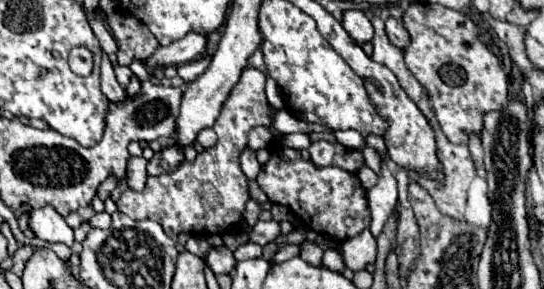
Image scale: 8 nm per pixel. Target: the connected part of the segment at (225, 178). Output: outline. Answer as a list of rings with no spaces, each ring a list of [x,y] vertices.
[[[244,70],[242,78],[238,80],[238,84],[230,90],[226,102],[222,104],[222,112],[218,116],[218,120],[214,122],[214,132],[218,136],[218,144],[212,148],[206,148],[198,154],[198,158],[194,162],[180,162],[174,172],[166,172],[160,174],[156,178],[148,178],[144,190],[136,192],[136,190],[124,190],[122,196],[118,198],[116,206],[120,212],[124,212],[126,216],[134,218],[134,220],[156,220],[158,224],[162,224],[164,232],[170,238],[176,238],[180,232],[184,234],[222,234],[228,232],[236,226],[242,224],[242,214],[244,214],[244,206],[246,200],[250,198],[248,194],[248,178],[244,176],[244,172],[240,170],[240,154],[242,150],[248,146],[248,132],[254,126],[270,126],[270,104],[266,100],[266,92],[264,92],[264,84],[266,84],[266,76],[258,70]]]

